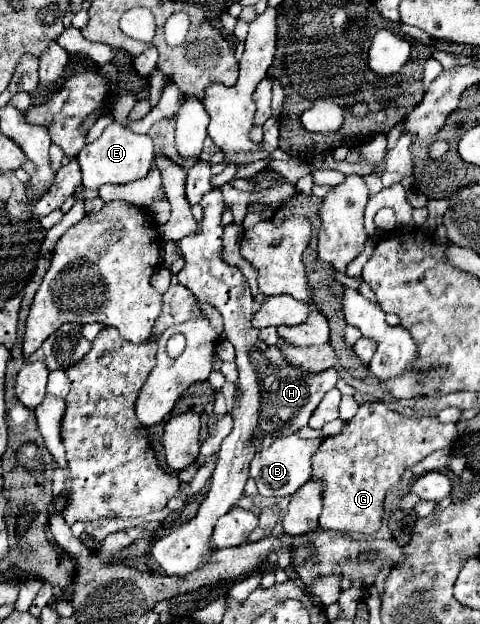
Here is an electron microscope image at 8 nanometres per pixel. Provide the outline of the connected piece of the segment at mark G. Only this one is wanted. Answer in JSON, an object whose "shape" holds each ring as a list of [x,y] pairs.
{"shape":[[[364,403],[360,405],[358,413],[344,423],[342,431],[338,435],[326,437],[312,459],[312,477],[320,479],[324,483],[322,491],[322,513],[320,513],[320,527],[326,531],[356,531],[372,535],[380,529],[382,517],[384,517],[384,499],[386,493],[402,479],[406,469],[412,469],[416,463],[420,463],[430,453],[452,447],[452,443],[458,437],[456,423],[440,423],[436,417],[430,415],[414,415],[406,417],[392,409],[388,409],[384,403]]]}

